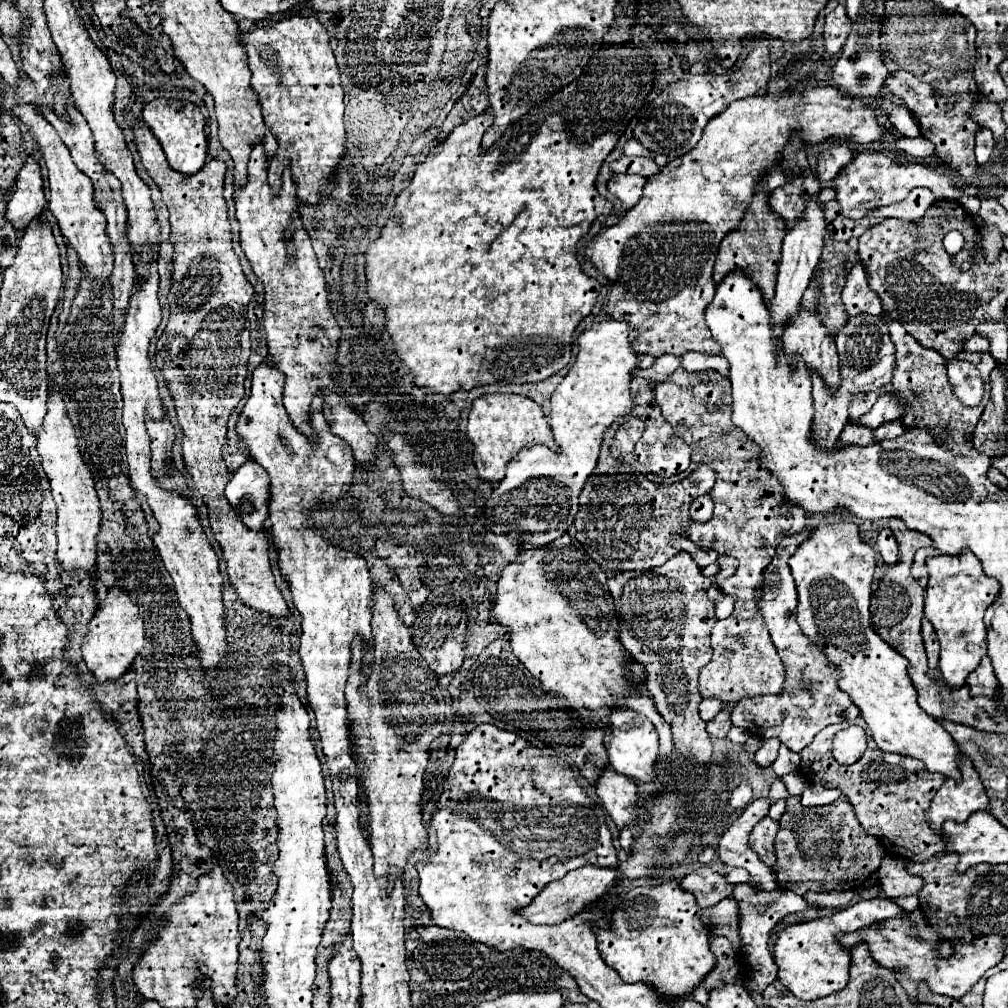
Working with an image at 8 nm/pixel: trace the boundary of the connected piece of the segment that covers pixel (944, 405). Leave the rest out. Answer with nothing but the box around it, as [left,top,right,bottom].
[884,317,994,455]

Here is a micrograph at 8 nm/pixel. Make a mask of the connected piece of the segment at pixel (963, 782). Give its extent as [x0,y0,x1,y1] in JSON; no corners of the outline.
[924,757,988,839]

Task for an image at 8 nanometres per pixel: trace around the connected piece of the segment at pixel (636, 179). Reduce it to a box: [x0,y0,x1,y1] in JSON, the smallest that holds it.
[608,175,646,209]

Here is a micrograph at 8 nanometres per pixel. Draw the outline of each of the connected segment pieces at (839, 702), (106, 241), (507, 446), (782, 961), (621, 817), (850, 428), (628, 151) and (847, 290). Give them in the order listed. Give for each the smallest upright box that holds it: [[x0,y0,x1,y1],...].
[[732,530,860,751],[12,103,114,281],[468,393,558,481],[774,899,904,1001],[596,769,638,829],[840,423,874,445],[624,139,654,157],[842,261,882,315]]

